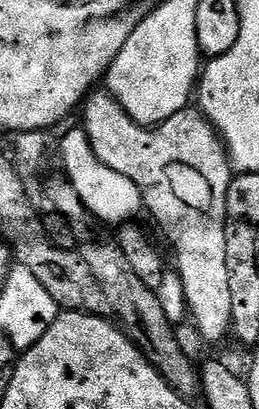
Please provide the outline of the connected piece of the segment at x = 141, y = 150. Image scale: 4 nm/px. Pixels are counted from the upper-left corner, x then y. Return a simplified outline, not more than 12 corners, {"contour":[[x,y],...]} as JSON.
{"contour":[[82,104],[100,167],[138,185],[208,343],[229,334],[234,168],[199,109],[140,127]]}

